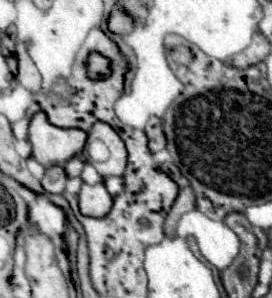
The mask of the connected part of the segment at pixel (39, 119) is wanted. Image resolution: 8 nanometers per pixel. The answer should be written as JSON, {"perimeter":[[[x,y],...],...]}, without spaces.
{"perimeter":[[[36,113],[30,123],[28,141],[32,145],[32,157],[44,165],[62,165],[68,159],[82,153],[86,133],[80,129],[60,129],[48,123],[44,113]]]}

